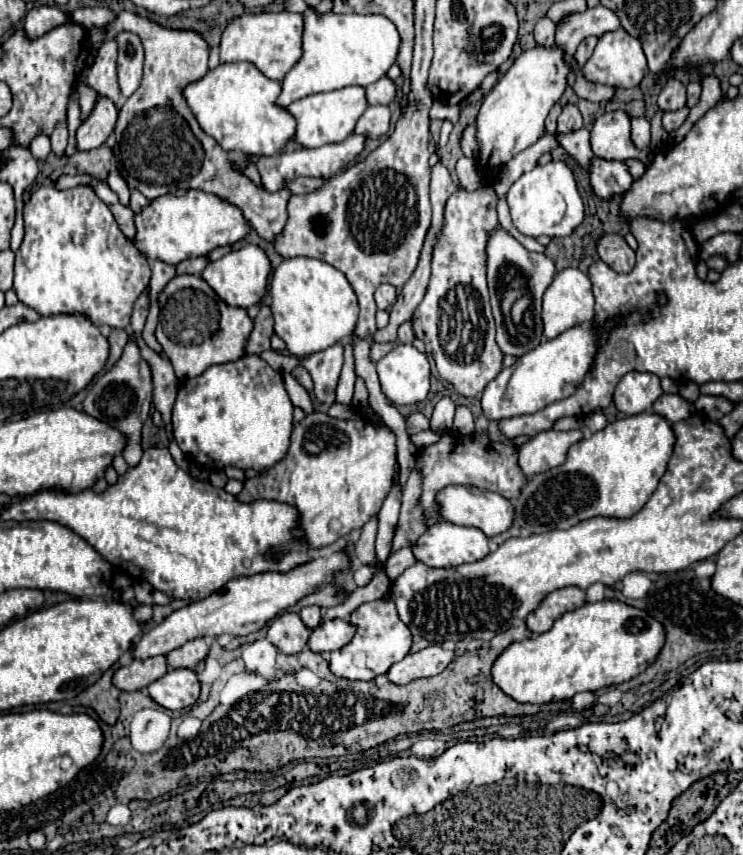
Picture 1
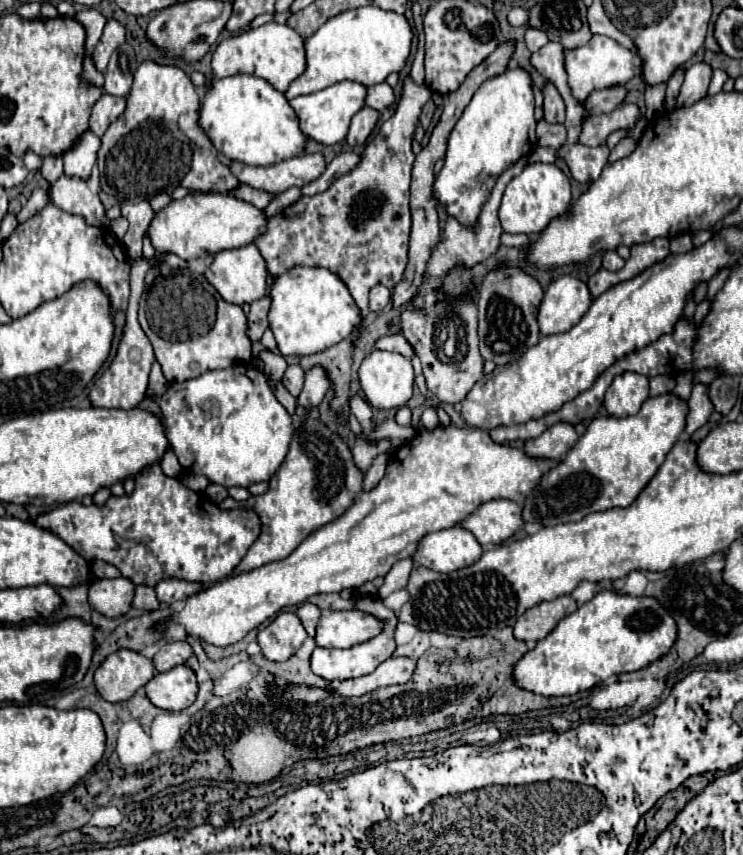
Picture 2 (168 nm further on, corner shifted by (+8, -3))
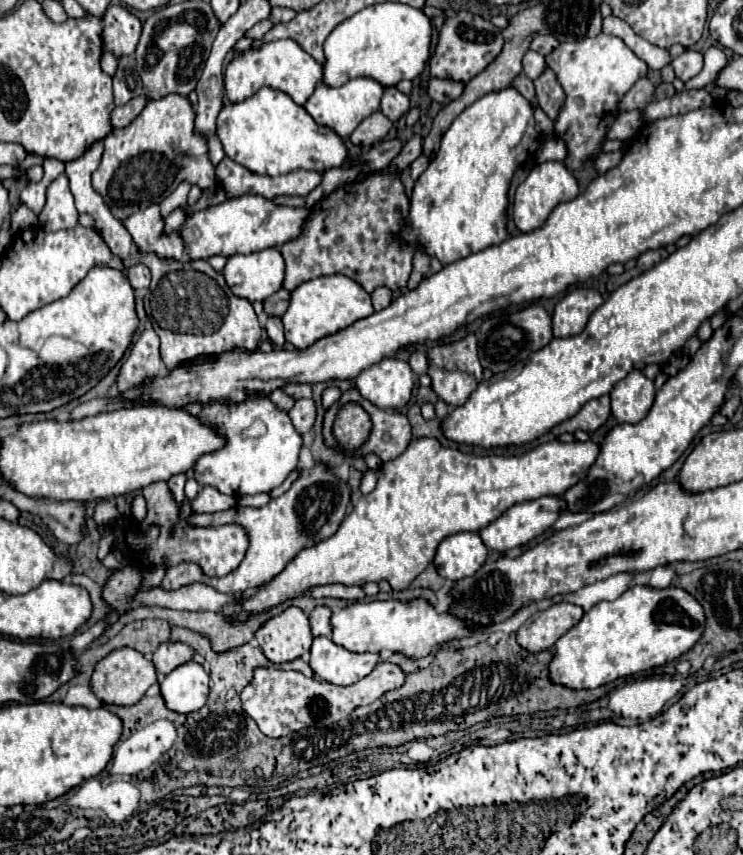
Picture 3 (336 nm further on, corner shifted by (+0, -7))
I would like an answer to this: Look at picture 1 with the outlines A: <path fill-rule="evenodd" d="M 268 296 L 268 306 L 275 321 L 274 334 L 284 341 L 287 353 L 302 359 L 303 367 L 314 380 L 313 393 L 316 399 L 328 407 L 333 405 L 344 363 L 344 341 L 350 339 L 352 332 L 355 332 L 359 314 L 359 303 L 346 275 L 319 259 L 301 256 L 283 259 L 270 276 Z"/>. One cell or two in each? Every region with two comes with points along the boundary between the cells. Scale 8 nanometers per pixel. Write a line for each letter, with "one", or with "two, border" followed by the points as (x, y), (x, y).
A: two, border (343, 342), (335, 342), (324, 350), (309, 354), (302, 359)

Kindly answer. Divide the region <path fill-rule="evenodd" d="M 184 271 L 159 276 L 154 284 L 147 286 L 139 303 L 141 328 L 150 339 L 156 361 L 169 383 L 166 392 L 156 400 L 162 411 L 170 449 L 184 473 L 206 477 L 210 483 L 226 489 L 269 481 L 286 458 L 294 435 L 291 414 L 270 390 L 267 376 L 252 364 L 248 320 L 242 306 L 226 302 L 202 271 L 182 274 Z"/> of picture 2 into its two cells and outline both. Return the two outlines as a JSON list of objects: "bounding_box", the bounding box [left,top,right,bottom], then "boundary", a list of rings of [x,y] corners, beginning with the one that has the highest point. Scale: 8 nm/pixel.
[{"bounding_box":[139,270,252,383],"boundary":[[[177,270],[175,272],[168,272],[162,274],[157,279],[155,279],[154,284],[147,286],[142,299],[140,300],[139,309],[139,321],[142,330],[146,333],[146,336],[150,339],[150,343],[154,347],[154,355],[156,355],[156,361],[160,363],[161,370],[164,374],[164,378],[168,383],[172,382],[184,382],[185,380],[191,380],[191,378],[196,378],[204,372],[209,372],[210,370],[228,368],[229,366],[241,365],[241,364],[252,364],[252,354],[251,354],[251,340],[248,339],[248,320],[247,315],[244,314],[242,306],[237,306],[236,304],[231,304],[226,302],[220,294],[216,291],[214,286],[210,285],[208,279],[206,279],[202,273],[199,271],[198,274],[182,274],[185,270]]]},{"bounding_box":[156,364,295,489],"boundary":[[[241,364],[223,369],[210,370],[209,372],[204,372],[204,374],[200,374],[196,378],[191,378],[191,380],[169,383],[166,392],[156,400],[158,401],[158,406],[160,406],[160,411],[162,411],[161,419],[163,419],[166,426],[170,449],[174,451],[176,459],[180,463],[180,466],[182,466],[184,473],[206,477],[210,483],[224,486],[226,489],[234,486],[246,488],[255,482],[271,480],[272,476],[279,470],[280,465],[282,465],[284,458],[286,458],[286,453],[288,452],[289,444],[295,431],[295,428],[292,426],[291,414],[278,402],[272,390],[270,390],[267,376],[263,372],[260,372],[254,364]]]}]

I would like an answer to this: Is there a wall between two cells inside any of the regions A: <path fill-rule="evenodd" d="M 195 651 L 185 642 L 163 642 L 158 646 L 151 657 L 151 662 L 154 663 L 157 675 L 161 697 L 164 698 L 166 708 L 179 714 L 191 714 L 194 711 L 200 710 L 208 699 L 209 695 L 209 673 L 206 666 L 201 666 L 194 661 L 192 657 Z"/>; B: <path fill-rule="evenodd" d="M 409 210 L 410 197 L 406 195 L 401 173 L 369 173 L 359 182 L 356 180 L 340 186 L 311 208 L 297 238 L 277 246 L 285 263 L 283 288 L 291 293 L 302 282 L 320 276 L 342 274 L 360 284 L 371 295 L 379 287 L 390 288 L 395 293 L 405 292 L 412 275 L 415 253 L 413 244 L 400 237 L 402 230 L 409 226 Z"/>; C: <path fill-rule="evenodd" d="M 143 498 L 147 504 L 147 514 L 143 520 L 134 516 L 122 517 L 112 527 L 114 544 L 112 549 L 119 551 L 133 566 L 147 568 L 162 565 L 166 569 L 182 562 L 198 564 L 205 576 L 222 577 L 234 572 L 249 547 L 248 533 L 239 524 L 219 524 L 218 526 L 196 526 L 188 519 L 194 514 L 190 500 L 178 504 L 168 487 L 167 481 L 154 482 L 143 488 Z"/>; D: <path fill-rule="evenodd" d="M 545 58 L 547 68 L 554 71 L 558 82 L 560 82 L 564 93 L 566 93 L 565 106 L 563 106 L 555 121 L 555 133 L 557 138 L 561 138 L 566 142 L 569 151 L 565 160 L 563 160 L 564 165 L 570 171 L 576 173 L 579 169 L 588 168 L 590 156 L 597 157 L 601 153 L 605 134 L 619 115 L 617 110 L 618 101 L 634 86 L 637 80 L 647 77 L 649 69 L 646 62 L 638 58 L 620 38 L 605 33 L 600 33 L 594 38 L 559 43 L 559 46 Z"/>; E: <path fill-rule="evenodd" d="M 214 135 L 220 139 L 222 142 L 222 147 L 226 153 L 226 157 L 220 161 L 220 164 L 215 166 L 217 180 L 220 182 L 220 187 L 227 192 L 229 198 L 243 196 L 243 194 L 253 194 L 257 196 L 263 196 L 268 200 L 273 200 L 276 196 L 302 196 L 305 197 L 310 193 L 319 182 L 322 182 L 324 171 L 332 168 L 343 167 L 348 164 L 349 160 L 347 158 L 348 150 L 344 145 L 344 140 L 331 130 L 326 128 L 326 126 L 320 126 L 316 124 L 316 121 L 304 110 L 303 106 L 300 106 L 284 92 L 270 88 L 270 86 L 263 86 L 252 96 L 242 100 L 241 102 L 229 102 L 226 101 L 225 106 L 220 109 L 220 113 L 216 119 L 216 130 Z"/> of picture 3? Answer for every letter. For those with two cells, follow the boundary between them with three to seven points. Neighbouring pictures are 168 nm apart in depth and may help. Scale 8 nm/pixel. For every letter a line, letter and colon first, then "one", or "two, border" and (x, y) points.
A: two, border (191, 661), (186, 661), (174, 667), (160, 678)
B: one
C: one
D: one
E: two, border (226, 157), (260, 174), (277, 175), (298, 168), (315, 169), (322, 173)

